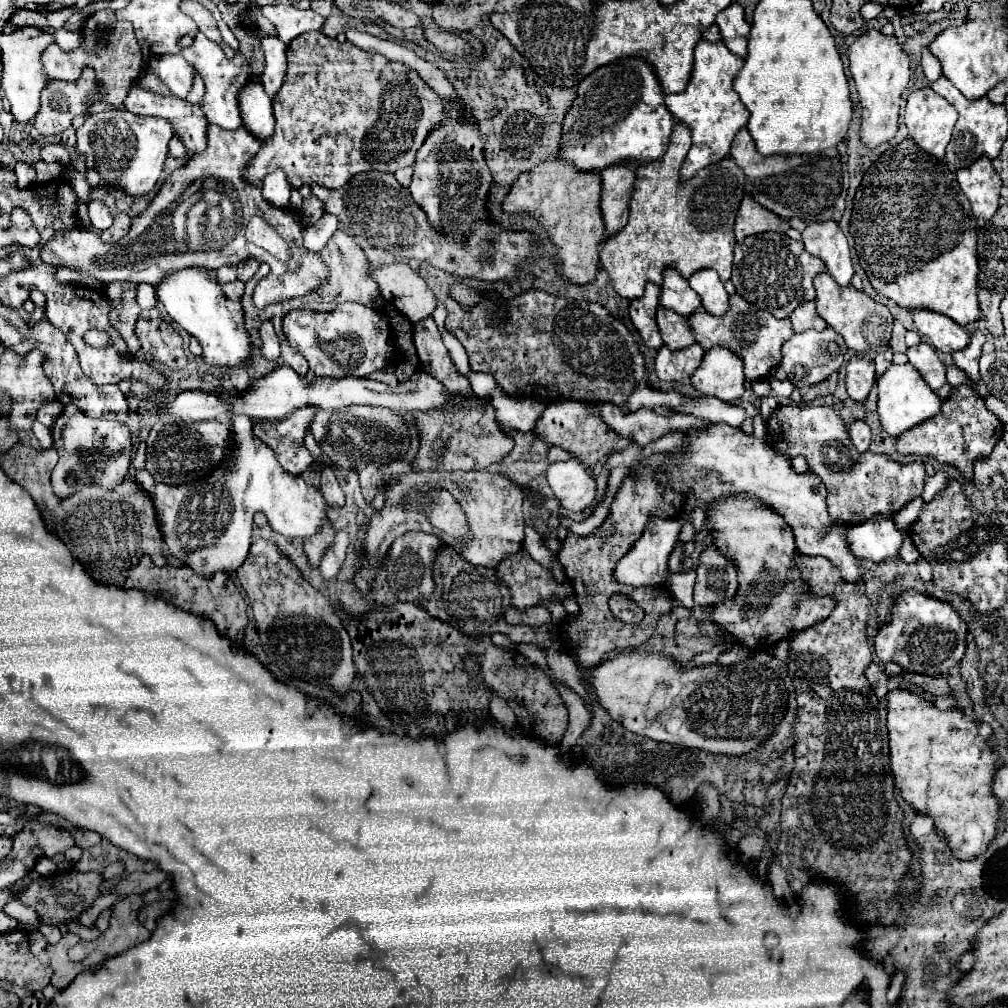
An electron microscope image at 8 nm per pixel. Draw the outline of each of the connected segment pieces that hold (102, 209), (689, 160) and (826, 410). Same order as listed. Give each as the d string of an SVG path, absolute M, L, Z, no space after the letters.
M91 202L89 204L89 218L91 218L91 228L95 232L103 232L113 224L111 212L103 202Z
M701 40L695 46L695 60L691 70L691 80L687 84L687 90L683 94L669 94L665 96L665 106L673 114L675 120L685 124L691 130L691 150L679 170L681 180L689 180L697 174L697 170L707 168L709 164L715 164L729 156L729 148L733 142L733 136L739 128L747 124L749 110L739 100L737 92L733 90L733 78L741 70L743 60L739 56L733 56L723 42L707 42Z
M779 406L767 420L767 444L787 458L803 456L809 472L817 474L827 488L829 518L837 524L855 526L873 516L893 516L923 492L927 478L923 462L899 464L889 456L857 452L849 440L843 420L829 406L799 408Z

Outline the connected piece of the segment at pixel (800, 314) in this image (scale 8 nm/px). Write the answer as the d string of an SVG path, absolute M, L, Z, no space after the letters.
M813 300L801 304L799 308L793 310L793 314L791 314L791 324L793 324L793 330L795 330L795 332L805 332L805 330L811 330L811 328L821 332L821 330L827 328L825 320L821 320L821 316L817 316L817 312L815 312L815 302L813 302Z

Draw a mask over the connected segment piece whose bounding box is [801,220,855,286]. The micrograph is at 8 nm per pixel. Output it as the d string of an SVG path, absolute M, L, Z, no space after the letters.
M821 222L821 224L809 224L801 232L801 240L805 244L805 250L817 258L821 258L827 266L829 276L839 286L849 286L853 272L851 264L851 252L845 234L841 232L837 222Z

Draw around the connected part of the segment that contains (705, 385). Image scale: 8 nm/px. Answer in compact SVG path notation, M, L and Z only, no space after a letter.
M717 346L705 352L699 368L693 372L693 386L705 396L733 402L743 396L743 364L733 352Z

